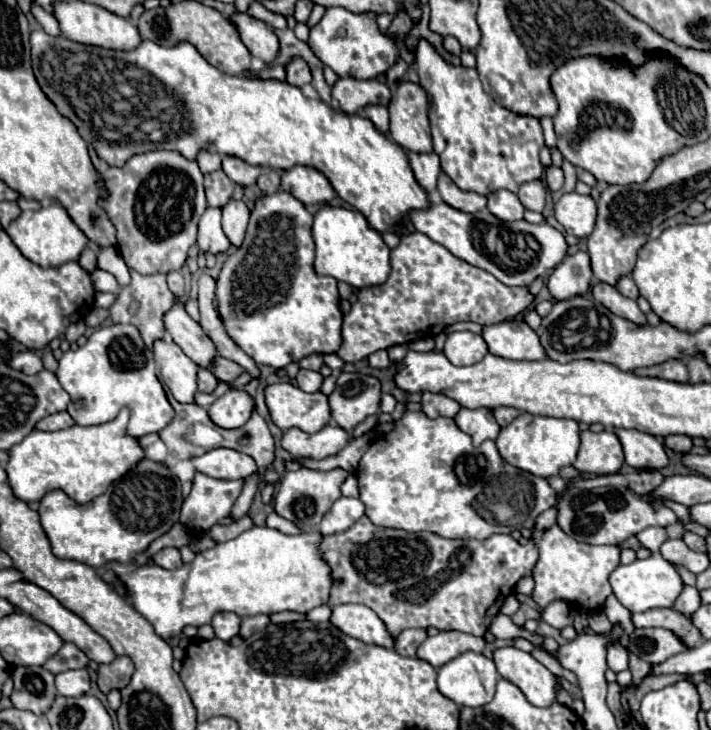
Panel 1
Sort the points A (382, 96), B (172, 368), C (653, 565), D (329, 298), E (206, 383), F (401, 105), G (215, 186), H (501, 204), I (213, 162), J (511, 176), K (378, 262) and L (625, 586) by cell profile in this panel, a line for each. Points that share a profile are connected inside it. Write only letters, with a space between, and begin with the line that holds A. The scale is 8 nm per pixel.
A
B
C L
D
E
F
G
H
I
J
K

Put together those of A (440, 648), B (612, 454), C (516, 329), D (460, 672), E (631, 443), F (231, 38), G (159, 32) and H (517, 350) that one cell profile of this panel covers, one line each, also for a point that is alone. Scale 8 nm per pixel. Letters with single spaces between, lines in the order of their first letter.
A
B
C H
D
E
F G

